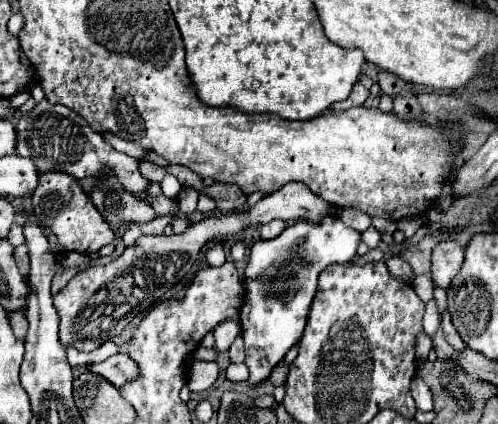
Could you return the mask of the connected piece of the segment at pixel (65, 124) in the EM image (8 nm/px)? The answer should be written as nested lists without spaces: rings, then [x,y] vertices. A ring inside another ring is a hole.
[[[42,99],[34,105],[30,113],[20,113],[16,119],[18,127],[18,149],[16,155],[30,159],[40,173],[46,171],[64,171],[76,179],[82,177],[98,177],[98,175],[114,175],[126,191],[140,193],[146,191],[144,177],[138,171],[138,161],[118,153],[110,143],[102,139],[90,125],[72,109],[64,105],[54,105],[48,99]]]

